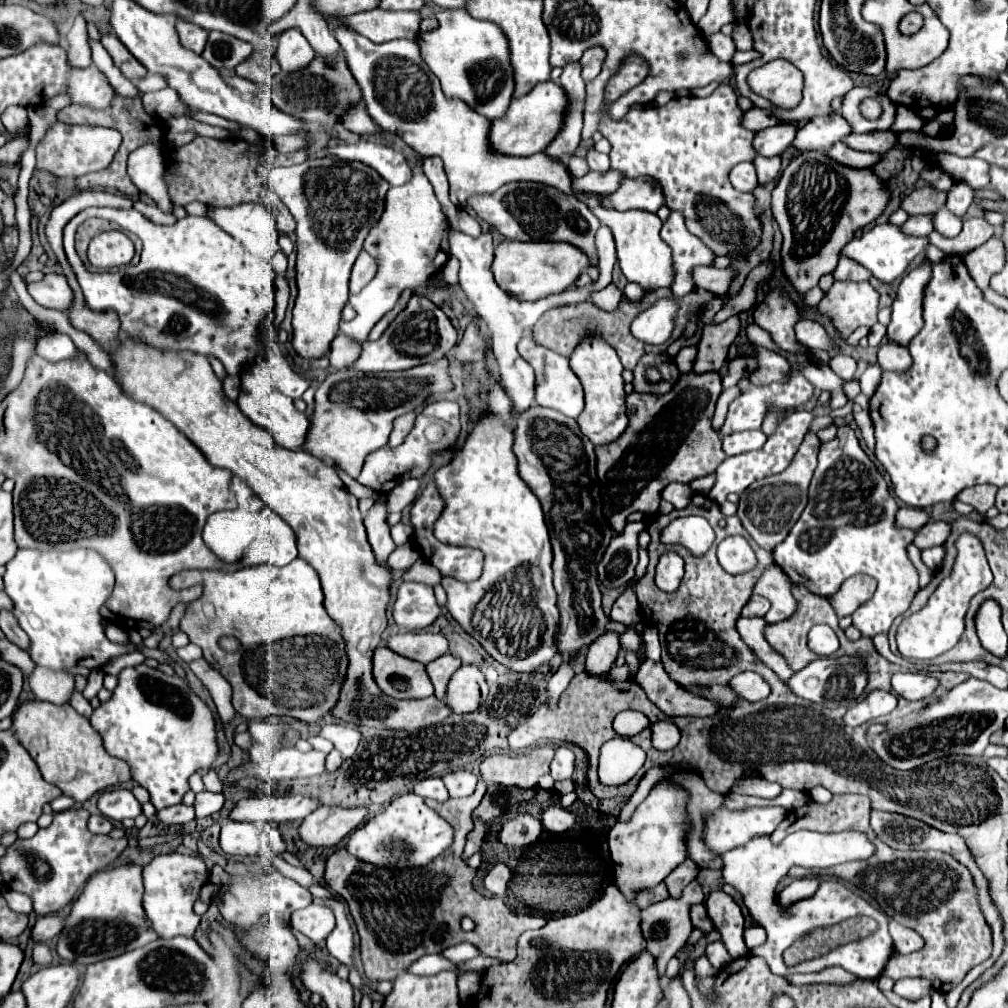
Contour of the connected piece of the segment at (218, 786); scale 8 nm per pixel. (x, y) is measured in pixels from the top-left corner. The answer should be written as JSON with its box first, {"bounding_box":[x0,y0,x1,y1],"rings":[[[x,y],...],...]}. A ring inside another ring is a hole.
{"bounding_box":[202,769,222,793],"rings":[[[210,769],[210,771],[202,777],[202,781],[204,781],[204,789],[206,789],[206,791],[222,793],[222,781],[220,781],[220,779],[218,779],[218,775],[214,773],[214,769]]]}

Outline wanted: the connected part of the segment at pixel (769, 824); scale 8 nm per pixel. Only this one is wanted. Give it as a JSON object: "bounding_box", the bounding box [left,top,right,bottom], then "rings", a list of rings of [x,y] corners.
{"bounding_box":[702,807,784,855],"rings":[[[720,807],[704,817],[706,829],[702,841],[710,845],[716,855],[722,855],[756,835],[772,835],[784,817],[783,807],[750,807],[742,811],[726,811],[726,807]]]}

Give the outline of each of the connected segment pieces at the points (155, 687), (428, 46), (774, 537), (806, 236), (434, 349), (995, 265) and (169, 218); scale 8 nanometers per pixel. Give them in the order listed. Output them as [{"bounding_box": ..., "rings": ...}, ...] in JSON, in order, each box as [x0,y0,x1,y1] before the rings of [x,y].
[{"bounding_box":[90,665,218,809],"rings":[[[148,665],[126,667],[118,675],[118,685],[106,703],[100,703],[90,717],[92,727],[100,733],[104,749],[130,765],[130,777],[150,793],[150,803],[156,809],[164,809],[180,803],[188,791],[188,777],[198,767],[212,767],[218,745],[214,719],[206,703],[188,687],[188,683],[156,683],[156,669]]]},{"bounding_box":[416,9,514,121],"rings":[[[442,9],[436,13],[436,19],[438,27],[420,33],[416,43],[426,65],[440,79],[444,93],[462,99],[490,121],[504,115],[514,93],[514,71],[504,33],[494,23],[478,21],[462,9]]]},{"bounding_box":[738,433,820,551],"rings":[[[806,433],[794,461],[790,467],[776,477],[766,477],[762,481],[756,481],[752,487],[748,487],[740,495],[738,503],[738,517],[744,525],[744,529],[750,533],[750,537],[762,547],[772,551],[780,541],[786,539],[798,517],[802,515],[806,503],[808,503],[808,485],[816,469],[816,457],[820,449],[820,439],[814,433]]]},{"bounding_box":[772,151,890,293],"rings":[[[806,151],[792,159],[792,163],[782,171],[782,177],[778,185],[772,191],[772,215],[780,225],[780,231],[784,235],[782,243],[782,273],[790,281],[790,285],[798,293],[806,293],[812,287],[818,285],[820,277],[826,273],[832,273],[840,251],[844,245],[854,239],[854,233],[874,219],[878,219],[890,199],[890,189],[882,185],[882,181],[872,173],[872,169],[852,169],[844,167],[824,153],[818,151]]]},{"bounding_box":[354,293,458,373],"rings":[[[414,293],[408,307],[390,323],[386,333],[378,341],[366,341],[362,345],[362,355],[356,361],[354,369],[364,373],[374,371],[402,371],[422,363],[430,363],[442,359],[444,353],[454,347],[458,341],[458,333],[452,327],[450,319],[424,295]]]},{"bounding_box":[964,237,1006,291],"rings":[[[992,237],[984,245],[980,245],[978,249],[970,251],[964,257],[964,263],[966,263],[968,271],[970,271],[970,277],[984,291],[988,287],[988,283],[990,283],[990,277],[996,275],[998,271],[1002,271],[1004,263],[1006,263],[1004,261],[1002,241],[998,237]]]},{"bounding_box":[134,199,176,225],"rings":[[[140,199],[134,201],[134,209],[140,211],[146,219],[150,219],[152,223],[160,223],[160,225],[174,225],[176,217],[174,215],[166,215],[162,213],[154,203],[142,203]]]}]

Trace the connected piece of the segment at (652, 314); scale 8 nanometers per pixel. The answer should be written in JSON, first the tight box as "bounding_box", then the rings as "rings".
{"bounding_box":[632,299,676,345],"rings":[[[662,299],[656,301],[650,309],[642,311],[634,323],[632,323],[632,335],[638,337],[644,343],[650,345],[660,345],[664,343],[672,329],[674,329],[674,315],[676,315],[676,301],[672,299]]]}

